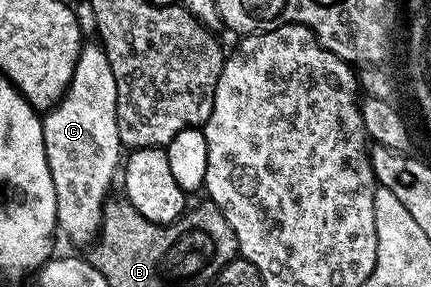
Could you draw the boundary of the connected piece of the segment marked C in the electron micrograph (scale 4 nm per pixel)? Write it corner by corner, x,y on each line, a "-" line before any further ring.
82,44
81,54
75,63
75,75
71,75
71,83
61,100
44,114
41,130
47,167
51,171
51,183
55,187
58,230
62,234
65,232
75,244
88,246
96,241
101,231
101,216
110,196
109,188
113,185
113,176
116,173
118,176
123,165
123,146
117,126
115,75
111,75
111,63
107,63
107,55
100,44

